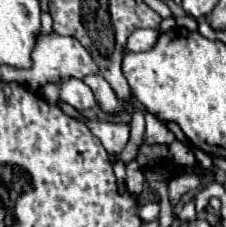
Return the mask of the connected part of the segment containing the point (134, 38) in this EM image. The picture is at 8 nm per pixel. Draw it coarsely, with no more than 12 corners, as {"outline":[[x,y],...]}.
{"outline":[[136,29],[126,51],[148,51],[156,43],[156,29]]}

